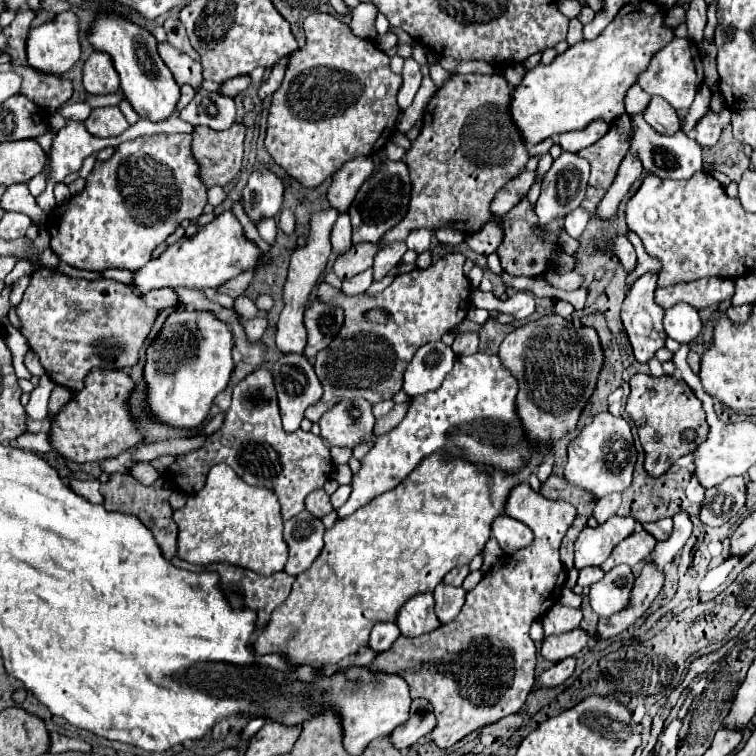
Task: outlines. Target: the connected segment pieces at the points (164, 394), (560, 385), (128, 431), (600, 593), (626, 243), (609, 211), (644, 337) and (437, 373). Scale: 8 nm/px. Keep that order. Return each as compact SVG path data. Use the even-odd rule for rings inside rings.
M172 312L148 352L144 378L148 382L148 408L154 416L174 428L196 428L204 424L212 400L222 392L234 368L232 334L226 324L210 312Z
M548 314L512 330L502 340L498 354L504 366L520 380L516 406L530 440L550 446L572 432L602 368L602 348L596 330L566 326L562 316Z
M92 370L92 374L86 376L84 390L78 392L56 418L52 418L52 446L64 458L74 462L100 462L138 446L144 440L144 434L128 410L132 392L134 380L124 370Z
M618 564L602 580L590 586L590 604L598 616L612 616L626 608L630 600L630 592L634 586L634 576L630 566Z
M614 236L612 240L608 240L608 244L604 248L610 250L622 262L626 272L634 270L634 266L636 266L636 252L634 252L634 246L630 244L630 240L626 236Z
M626 154L626 158L622 160L620 168L618 168L618 174L616 174L616 180L612 182L612 186L606 190L600 206L598 206L598 216L602 218L612 218L616 214L616 208L620 204L620 200L628 194L632 182L636 178L640 178L640 174L644 172L642 168L642 162L638 160L638 156L634 154Z
M646 272L644 276L640 276L632 284L632 288L628 290L628 296L626 296L626 300L622 304L622 312L620 312L620 320L624 324L624 332L628 334L634 358L638 362L648 362L654 356L654 352L664 346L664 340L666 340L666 332L662 328L664 310L654 302L656 280L658 280L658 276L654 272Z
M444 342L422 344L404 372L402 390L412 398L436 390L444 376L452 370L454 360L456 354Z

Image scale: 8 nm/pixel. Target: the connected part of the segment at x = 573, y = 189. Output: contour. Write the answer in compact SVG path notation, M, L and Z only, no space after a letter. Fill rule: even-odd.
M562 152L552 162L552 168L542 180L542 194L536 202L540 224L548 224L558 216L564 218L570 210L580 206L588 186L588 174L590 164L578 154Z

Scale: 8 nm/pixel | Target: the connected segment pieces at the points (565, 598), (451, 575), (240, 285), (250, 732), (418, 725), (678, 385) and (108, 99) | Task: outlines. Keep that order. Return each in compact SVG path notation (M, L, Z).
M564 588L562 596L560 596L560 602L562 602L564 606L572 606L572 608L580 608L580 604L582 604L582 596L578 596L578 594L570 592L570 588Z
M458 566L458 568L454 568L454 570L450 570L448 572L448 576L444 578L444 582L448 582L450 586L462 586L462 582L464 582L464 578L468 576L468 566Z
M254 268L254 270L246 270L246 272L238 274L238 276L236 276L236 278L232 278L230 282L222 284L222 286L218 288L218 292L228 294L228 296L232 296L232 298L236 298L236 296L244 294L244 290L248 288L248 284L250 284L250 280L252 280L254 272L256 272L256 268Z
M259 716L253 719L250 719L246 728L242 731L242 739L249 741L249 739L254 736L260 728L265 724L266 718Z
M418 698L412 702L410 718L402 726L398 726L392 734L392 744L398 750L406 750L412 744L416 744L420 738L430 734L436 726L436 718L432 714L432 706L428 700Z
M632 376L626 412L638 428L638 436L646 452L644 468L650 476L662 476L680 456L694 452L708 438L708 424L702 402L686 382L672 376Z
M86 93L86 95L87 95L86 102L92 108L115 106L115 105L118 106L123 98L123 96L119 93L100 95L100 96L92 96L91 94Z

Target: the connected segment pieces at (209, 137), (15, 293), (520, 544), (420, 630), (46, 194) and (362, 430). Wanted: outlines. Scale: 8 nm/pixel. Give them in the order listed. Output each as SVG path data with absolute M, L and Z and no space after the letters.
M232 124L224 132L204 126L194 130L192 154L200 164L200 176L206 186L226 186L238 176L242 168L244 130L242 124Z
M24 276L24 278L20 278L20 280L16 280L16 282L14 282L12 292L10 292L10 304L12 304L12 306L18 306L18 304L20 304L22 294L24 294L24 290L26 290L28 282L30 282L30 276Z
M506 514L498 516L492 522L492 534L506 554L512 554L532 542L532 530L526 524L518 522Z
M430 592L416 594L398 612L396 624L402 636L422 636L440 626L434 612L434 596Z
M68 120L68 126L66 126L66 128L62 128L62 130L58 130L58 132L54 134L54 138L52 138L52 148L50 148L50 154L48 154L50 174L48 174L48 180L46 180L46 190L44 190L44 192L42 192L42 194L36 198L38 206L40 206L42 210L50 212L50 210L56 206L52 190L54 190L54 186L56 186L58 182L62 182L62 180L64 180L64 178L66 178L70 172L78 172L86 156L96 154L96 152L98 152L98 150L102 150L102 148L109 146L117 147L118 144L127 141L128 138L130 138L130 136L128 136L128 129L118 137L96 138L96 136L92 136L92 134L88 134L88 132L86 132L84 124L74 122L74 120Z
M362 398L342 400L334 406L334 412L328 412L320 420L320 432L330 446L352 448L362 438L372 438L374 414L370 402Z

